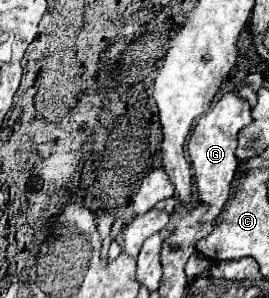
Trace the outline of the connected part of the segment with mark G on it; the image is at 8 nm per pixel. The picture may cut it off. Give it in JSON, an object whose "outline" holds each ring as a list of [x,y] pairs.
{"outline":[[[232,88],[202,116],[206,120],[206,124],[204,124],[206,132],[198,134],[198,122],[194,126],[194,132],[188,140],[188,156],[190,156],[190,162],[192,162],[192,170],[194,170],[194,184],[196,184],[198,200],[210,204],[202,222],[214,220],[220,214],[220,210],[222,210],[222,206],[228,198],[230,182],[232,182],[236,168],[238,168],[238,158],[236,158],[238,132],[252,122],[250,112],[252,112],[252,108],[250,108],[248,100],[240,98],[238,90]]]}

